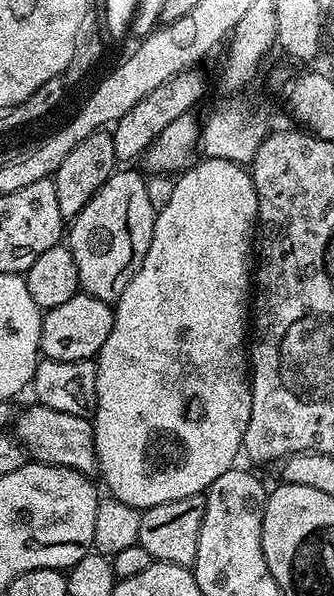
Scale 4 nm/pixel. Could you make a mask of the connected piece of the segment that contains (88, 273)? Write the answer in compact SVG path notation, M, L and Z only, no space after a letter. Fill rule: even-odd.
M116 170L113 175L85 202L85 206L70 221L65 240L77 262L79 287L86 295L114 305L125 294L125 286L137 274L149 242L157 208L149 202L149 190L144 173Z

